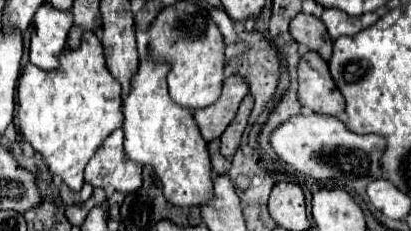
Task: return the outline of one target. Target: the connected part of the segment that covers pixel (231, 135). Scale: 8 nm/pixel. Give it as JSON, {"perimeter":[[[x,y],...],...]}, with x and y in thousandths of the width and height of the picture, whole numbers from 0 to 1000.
{"perimeter":[[[603,407],[603,416],[589,433],[589,459],[579,468],[574,511],[569,511],[564,537],[545,563],[545,580],[535,589],[535,667],[540,667],[540,675],[564,684],[569,658],[579,649],[584,597],[589,597],[589,580],[594,580],[594,563],[599,563],[599,537],[603,537],[608,485],[613,485],[613,459],[618,459],[618,416]]]}

